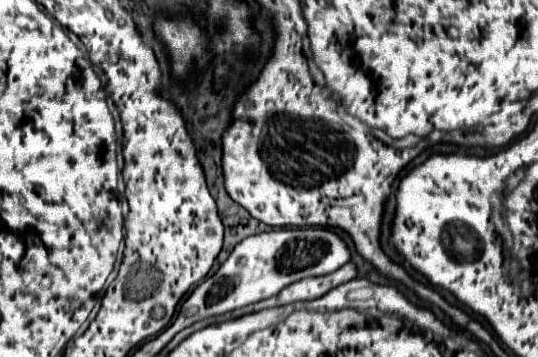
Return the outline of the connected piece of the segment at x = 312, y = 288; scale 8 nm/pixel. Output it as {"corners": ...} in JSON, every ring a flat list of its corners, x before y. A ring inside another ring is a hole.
{"corners":[[346,263,342,265,338,271,330,273,330,275,324,275,324,277,314,277,314,279,302,279,298,283,292,283,290,287,282,289,276,297,270,297,270,299,264,299,260,303,254,303,254,305,248,305,248,307,240,307,240,309,234,309,230,313,226,313,226,321,228,319,236,319,236,317,242,317,246,313,252,313,252,311,262,311,262,309,270,309,270,307,282,307,282,305,288,305,288,303,296,303,296,301,310,301,310,299,318,299,322,297,324,293,328,293,330,289,350,281,356,277,356,267,352,263]]}

